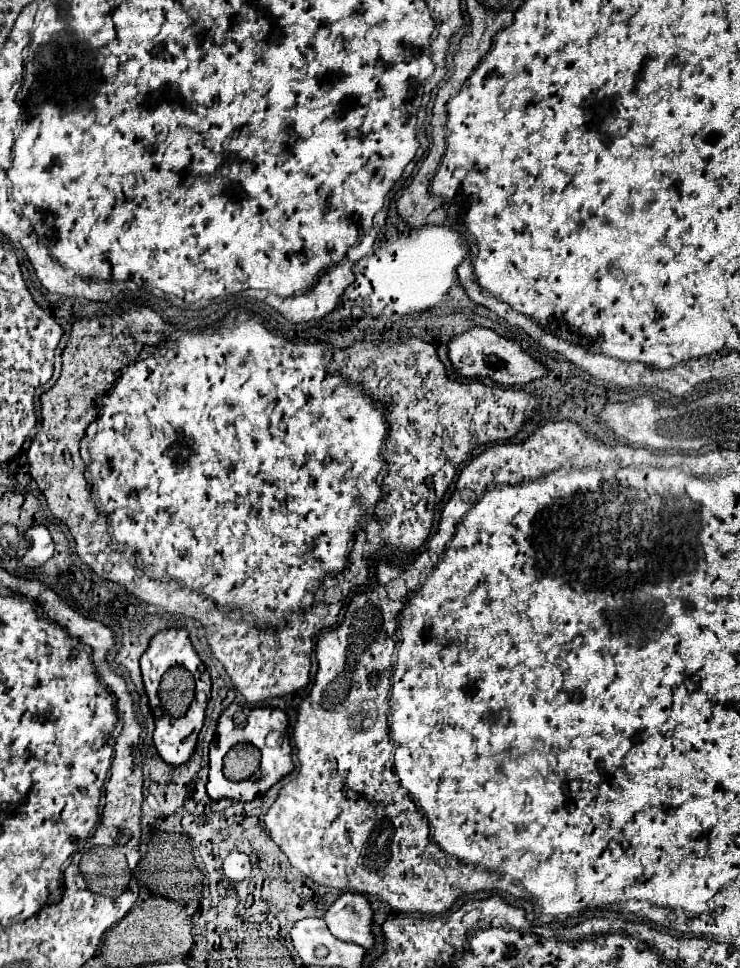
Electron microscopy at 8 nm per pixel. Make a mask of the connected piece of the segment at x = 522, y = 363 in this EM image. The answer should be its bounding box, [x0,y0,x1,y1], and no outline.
[448,327,546,387]

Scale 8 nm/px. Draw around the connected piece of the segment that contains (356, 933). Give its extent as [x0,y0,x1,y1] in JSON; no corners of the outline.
[324,893,374,949]

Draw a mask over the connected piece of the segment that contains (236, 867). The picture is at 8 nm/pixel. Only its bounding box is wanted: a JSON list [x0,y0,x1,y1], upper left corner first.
[222,851,250,881]

